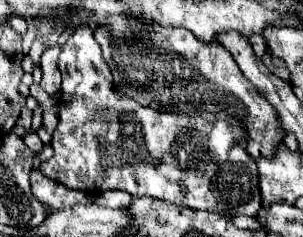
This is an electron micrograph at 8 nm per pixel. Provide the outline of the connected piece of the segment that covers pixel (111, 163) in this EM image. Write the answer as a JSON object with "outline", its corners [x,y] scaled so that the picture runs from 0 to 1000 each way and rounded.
{"outline":[[[284,105],[257,114],[231,156],[224,173],[211,181],[205,198],[205,224],[198,224],[198,257],[191,257],[191,283],[198,283],[198,308],[205,308],[205,384],[198,384],[198,435],[191,435],[191,527],[172,561],[172,629],[178,629],[178,654],[158,671],[158,679],[139,679],[132,688],[132,722],[205,772],[211,789],[224,797],[257,797],[257,806],[277,806],[290,823],[310,823],[310,814],[337,814],[337,806],[363,806],[363,797],[396,797],[396,806],[416,806],[429,814],[436,831],[528,831],[554,857],[581,857],[581,865],[607,865],[607,873],[627,873],[627,882],[680,882],[680,890],[713,890],[739,916],[772,916],[772,907],[825,907],[825,916],[845,916],[858,873],[865,873],[865,831],[858,831],[858,781],[851,781],[851,705],[845,705],[845,679],[818,654],[812,637],[812,527],[746,477],[634,477],[634,485],[594,485],[594,477],[528,477],[528,468],[508,468],[495,451],[469,451],[462,435],[422,418],[422,409],[403,409],[383,367],[376,367],[376,342],[370,342],[370,308],[363,291],[350,283],[343,249],[337,249],[337,215],[330,215],[330,190],[310,173],[304,156],[304,122],[290,122]]]}

